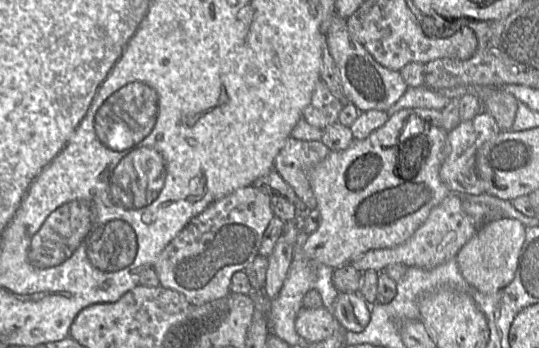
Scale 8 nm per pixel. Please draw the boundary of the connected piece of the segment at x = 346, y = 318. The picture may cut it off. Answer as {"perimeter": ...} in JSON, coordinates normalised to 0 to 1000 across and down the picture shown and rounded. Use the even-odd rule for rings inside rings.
{"perimeter":[[[629,842],[614,894],[627,928],[649,954],[673,951],[688,911],[688,879],[664,842]]]}

